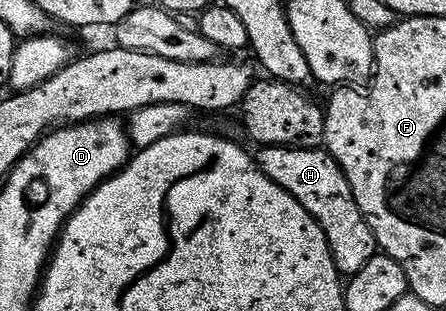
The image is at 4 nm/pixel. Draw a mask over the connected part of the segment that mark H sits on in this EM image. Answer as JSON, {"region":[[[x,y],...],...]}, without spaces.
{"region":[[[257,146],[255,161],[259,169],[279,188],[283,188],[323,228],[327,236],[327,244],[331,256],[335,260],[338,271],[346,275],[353,274],[373,254],[378,253],[377,241],[363,216],[359,212],[359,204],[355,204],[355,196],[351,192],[351,184],[347,184],[347,176],[339,168],[339,164],[329,151],[324,148],[299,148],[298,146]]]}

